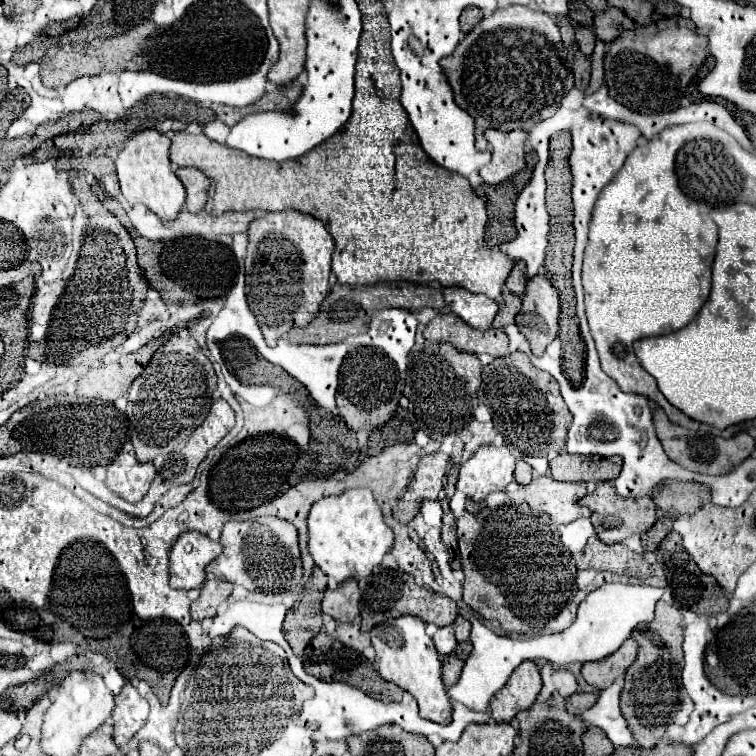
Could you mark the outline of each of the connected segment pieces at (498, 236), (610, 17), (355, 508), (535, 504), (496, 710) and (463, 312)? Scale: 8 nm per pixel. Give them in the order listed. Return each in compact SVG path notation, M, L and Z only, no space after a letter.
M531 150L527 152L527 164L521 172L511 176L499 186L487 186L481 184L475 192L485 200L489 210L489 222L485 228L485 244L487 246L499 246L503 242L509 242L515 238L515 200L521 188L531 180L533 166L537 162L537 154Z
M607 6L603 12L595 14L593 20L593 30L597 34L597 38L601 38L603 42L611 42L615 36L619 36L619 30L627 30L627 28L635 28L633 20L619 8L615 6Z
M353 488L337 496L321 498L309 512L307 528L309 554L313 556L315 564L337 582L343 582L347 578L367 578L373 568L381 564L385 552L389 552L393 544L393 532L383 522L381 508L369 488Z
M541 476L537 480L533 480L527 486L519 486L515 492L511 492L511 500L513 502L527 502L531 508L549 514L549 518L555 524L569 524L577 518L589 518L589 510L579 506L579 500L585 496L585 484L567 484L567 482L557 482L553 478Z
M533 660L519 664L507 684L491 698L491 716L495 722L509 722L517 712L527 710L541 690L539 668Z
M441 288L447 306L473 328L489 328L497 312L497 302L485 294L473 294L463 288Z

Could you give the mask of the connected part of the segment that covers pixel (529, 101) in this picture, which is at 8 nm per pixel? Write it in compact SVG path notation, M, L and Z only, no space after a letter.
M509 6L495 10L491 16L483 18L469 34L465 34L453 54L441 58L441 68L455 94L455 104L469 112L475 120L477 150L487 150L487 140L483 136L487 128L529 132L537 122L553 116L559 110L565 94L575 84L571 70L571 52L561 40L557 22L545 12L527 6Z

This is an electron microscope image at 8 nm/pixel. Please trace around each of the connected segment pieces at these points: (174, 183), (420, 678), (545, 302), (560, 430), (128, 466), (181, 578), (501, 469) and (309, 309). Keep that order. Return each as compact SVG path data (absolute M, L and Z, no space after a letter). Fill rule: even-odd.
M145 128L135 132L119 152L117 160L117 176L121 184L121 192L129 202L141 202L159 218L175 218L185 202L185 188L179 178L171 170L169 162L169 138L161 134L157 128ZM165 196L165 198L161 198Z
M401 616L393 622L375 626L371 632L371 644L375 648L375 666L377 672L403 690L411 692L419 702L419 714L427 720L447 724L451 720L451 700L441 682L441 662L433 640L425 634L425 622L415 616Z
M533 276L527 282L523 306L515 316L519 332L529 340L531 352L541 356L547 344L557 336L559 296L545 276Z
M513 352L485 366L479 392L493 392L493 424L503 436L507 448L519 454L549 454L565 450L565 436L571 424L569 408L559 394L557 380L551 374L533 368L525 352Z
M119 454L107 468L107 486L121 498L137 502L145 496L155 476L153 462L139 462L135 454Z
M185 532L171 548L169 576L173 588L201 588L205 582L205 566L221 554L221 544L199 532Z
M485 444L461 464L457 490L471 500L483 500L491 492L505 490L513 480L515 456L505 446Z
M283 210L267 212L251 222L245 258L247 300L269 346L275 346L279 336L293 326L303 328L315 318L321 300L329 292L331 254L333 238L315 216Z

